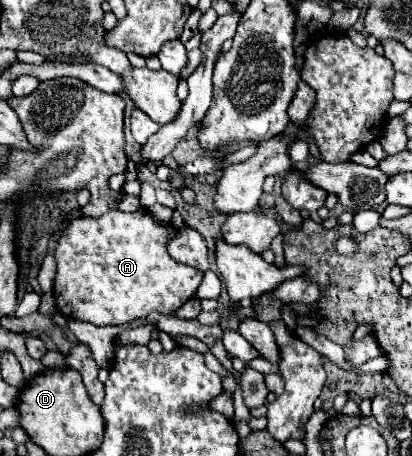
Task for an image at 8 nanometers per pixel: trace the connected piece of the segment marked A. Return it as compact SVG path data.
M139 208L131 214L109 210L101 218L79 216L71 220L67 230L59 238L59 246L55 250L57 276L53 296L57 302L57 310L67 318L77 318L95 326L129 324L133 320L147 318L151 312L161 312L167 316L173 314L183 302L193 298L197 286L203 280L203 272L193 266L175 262L169 256L165 242L171 234L173 228L169 224L159 224L157 220L153 220L147 208Z

